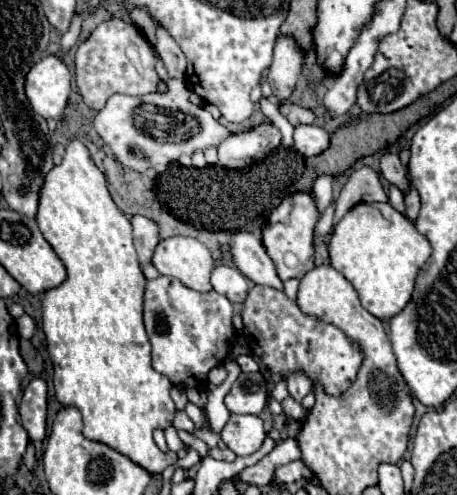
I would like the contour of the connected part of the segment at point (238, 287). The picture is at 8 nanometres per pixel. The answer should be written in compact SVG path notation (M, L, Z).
M218 265L212 271L212 287L232 303L244 303L248 295L248 279L234 267Z

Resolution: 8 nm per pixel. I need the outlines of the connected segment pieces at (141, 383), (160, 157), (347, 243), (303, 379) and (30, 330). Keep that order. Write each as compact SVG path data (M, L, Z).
M72 141L66 147L64 161L46 175L36 221L44 239L52 245L68 271L68 279L46 291L42 297L42 329L50 359L54 363L56 399L60 405L76 407L82 413L86 439L120 451L154 477L170 465L170 453L156 447L152 433L156 429L168 429L174 421L176 407L170 397L172 383L150 365L150 341L142 323L146 277L136 259L132 225L114 205L106 189L104 173L94 165L88 149L80 141Z
M172 79L166 93L150 93L142 97L116 93L96 113L94 129L104 143L110 145L116 159L134 171L146 171L150 165L168 165L178 161L182 153L192 155L196 149L218 145L230 133L204 107L192 105L188 97L190 91L182 79Z
M360 203L334 227L328 253L332 267L358 291L362 307L374 317L388 321L412 299L414 279L432 253L432 247L428 239L416 231L414 223L400 215L390 203Z
M294 371L288 375L288 391L296 401L302 401L302 397L312 391L312 379L308 379L304 371Z
M24 315L24 317L20 317L20 319L16 321L16 325L18 325L18 333L20 333L20 337L30 341L30 339L32 339L32 335L34 335L34 329L36 329L34 319L30 319L28 315Z

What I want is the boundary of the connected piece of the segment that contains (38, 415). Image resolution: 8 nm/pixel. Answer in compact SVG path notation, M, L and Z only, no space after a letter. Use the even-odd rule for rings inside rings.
M34 377L18 405L22 425L32 441L44 441L46 437L46 395L48 395L46 381Z

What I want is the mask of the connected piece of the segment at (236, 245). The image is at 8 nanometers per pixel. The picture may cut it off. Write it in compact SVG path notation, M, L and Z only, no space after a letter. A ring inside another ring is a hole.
M248 231L234 233L230 253L236 261L236 267L256 285L268 285L278 291L284 289L272 259L268 257L264 245L258 239L258 233Z

